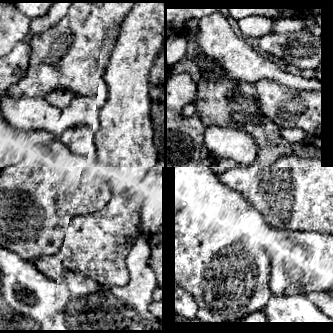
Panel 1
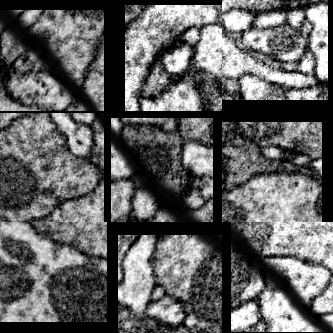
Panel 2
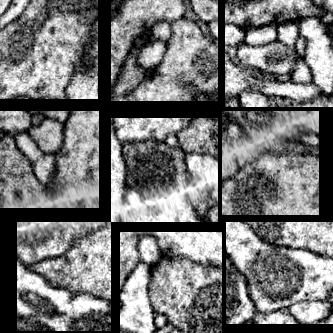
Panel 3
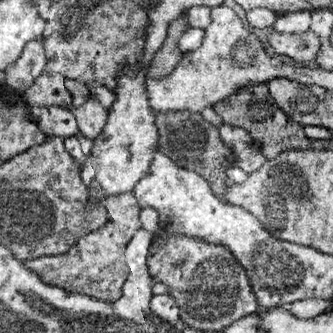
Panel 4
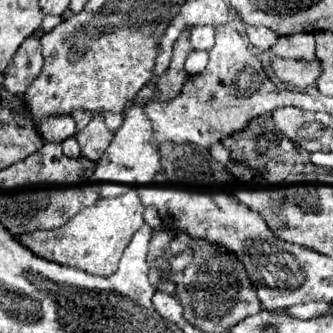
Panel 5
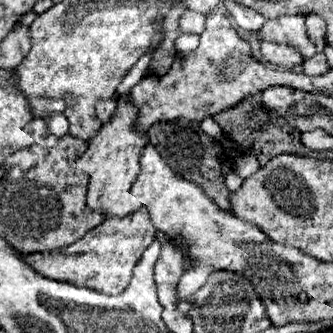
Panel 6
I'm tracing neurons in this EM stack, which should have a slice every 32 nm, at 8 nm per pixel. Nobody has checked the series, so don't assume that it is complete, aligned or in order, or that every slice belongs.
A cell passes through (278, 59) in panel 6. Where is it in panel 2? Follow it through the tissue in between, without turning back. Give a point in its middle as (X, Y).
(284, 44)

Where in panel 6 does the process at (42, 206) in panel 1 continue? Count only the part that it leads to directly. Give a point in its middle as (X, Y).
(40, 206)

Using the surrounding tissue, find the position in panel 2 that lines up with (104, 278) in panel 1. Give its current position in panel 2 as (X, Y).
(91, 252)

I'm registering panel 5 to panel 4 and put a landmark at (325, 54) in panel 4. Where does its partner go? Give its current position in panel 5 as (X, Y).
(330, 79)

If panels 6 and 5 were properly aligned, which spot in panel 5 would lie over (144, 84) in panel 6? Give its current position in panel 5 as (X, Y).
(154, 103)

